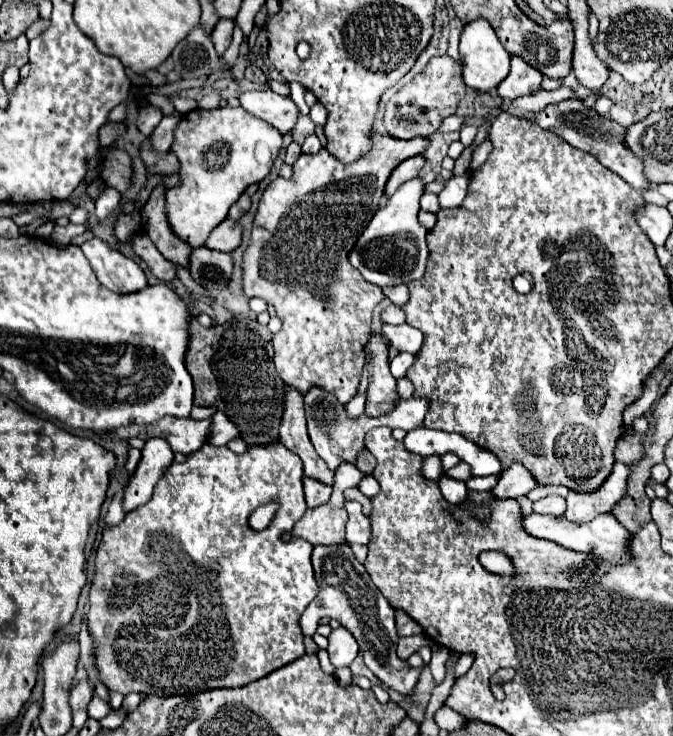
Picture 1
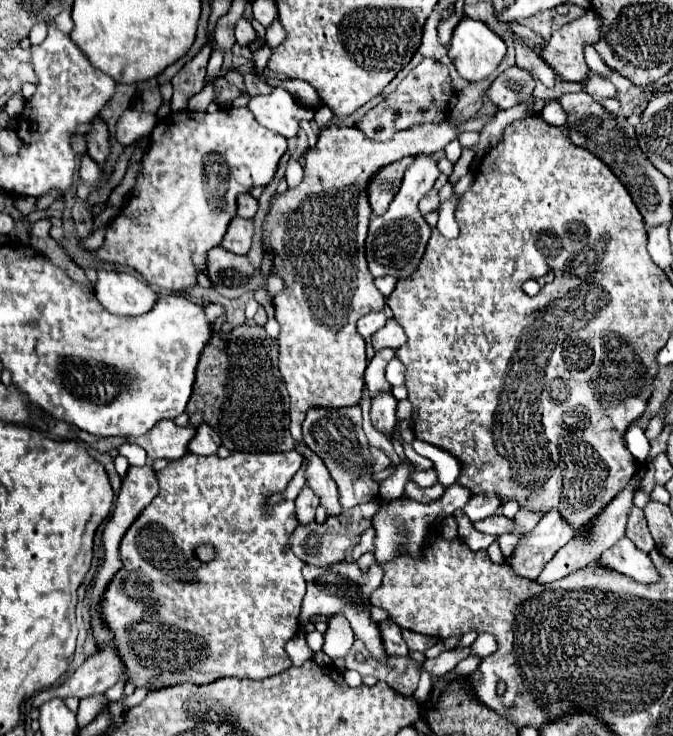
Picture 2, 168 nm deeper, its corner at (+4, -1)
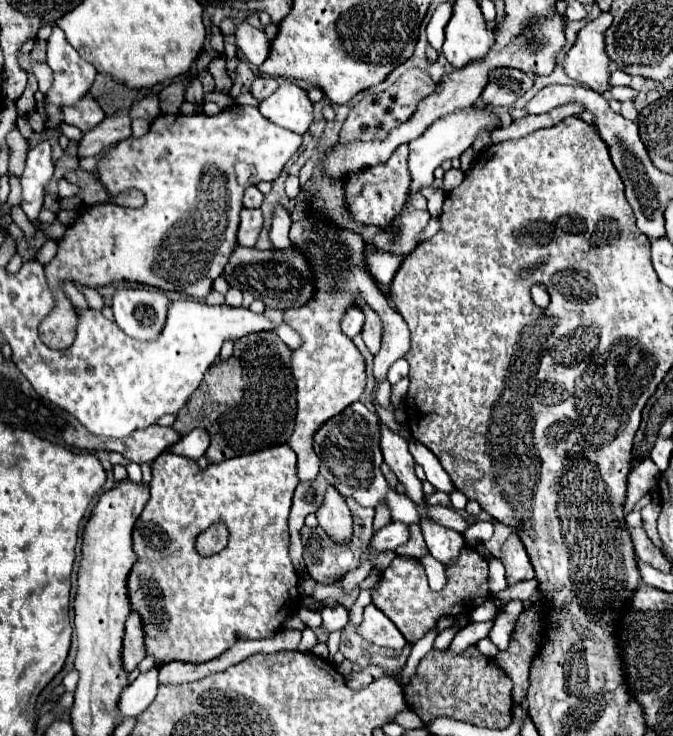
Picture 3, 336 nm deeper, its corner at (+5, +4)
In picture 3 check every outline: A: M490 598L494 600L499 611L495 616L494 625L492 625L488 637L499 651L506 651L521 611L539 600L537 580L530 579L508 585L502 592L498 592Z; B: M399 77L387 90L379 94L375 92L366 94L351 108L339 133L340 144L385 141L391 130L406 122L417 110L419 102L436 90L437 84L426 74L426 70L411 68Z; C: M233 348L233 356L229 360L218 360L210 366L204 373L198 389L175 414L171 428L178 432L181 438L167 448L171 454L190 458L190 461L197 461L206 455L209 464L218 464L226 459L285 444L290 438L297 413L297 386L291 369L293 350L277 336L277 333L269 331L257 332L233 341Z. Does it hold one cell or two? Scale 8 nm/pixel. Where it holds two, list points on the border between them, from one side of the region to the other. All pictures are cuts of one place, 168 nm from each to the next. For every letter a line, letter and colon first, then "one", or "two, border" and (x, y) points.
A: two, border (526, 605), (519, 599), (512, 599), (499, 610)
B: one
C: two, border (181, 435), (193, 428), (202, 428), (209, 438), (205, 454)

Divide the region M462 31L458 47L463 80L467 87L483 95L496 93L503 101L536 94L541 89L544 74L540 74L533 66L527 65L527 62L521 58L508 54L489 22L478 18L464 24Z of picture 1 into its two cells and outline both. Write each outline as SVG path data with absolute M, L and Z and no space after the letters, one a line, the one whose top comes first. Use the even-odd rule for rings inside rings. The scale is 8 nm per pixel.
M483 18L464 24L462 31L458 47L465 85L483 95L488 95L491 92L496 93L497 86L509 75L513 55L507 53L491 24L484 21Z
M513 56L510 62L509 75L497 86L496 94L503 101L536 94L541 89L543 76L544 74L540 74L539 70L527 65L527 62L521 58Z

